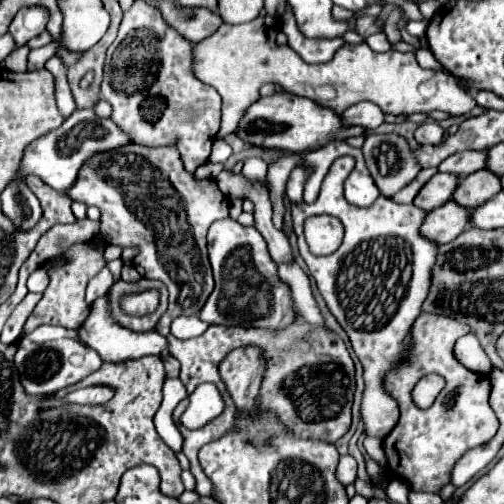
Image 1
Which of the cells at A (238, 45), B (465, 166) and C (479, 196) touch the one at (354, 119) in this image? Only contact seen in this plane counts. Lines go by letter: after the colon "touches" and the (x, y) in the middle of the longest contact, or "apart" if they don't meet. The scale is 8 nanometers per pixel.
A: touches (366, 101)
B: apart
C: apart

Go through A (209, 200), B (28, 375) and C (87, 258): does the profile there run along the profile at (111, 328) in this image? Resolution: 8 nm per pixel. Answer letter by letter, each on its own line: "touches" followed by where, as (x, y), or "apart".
A: touches (159, 333)
B: touches (90, 346)
C: touches (86, 318)

